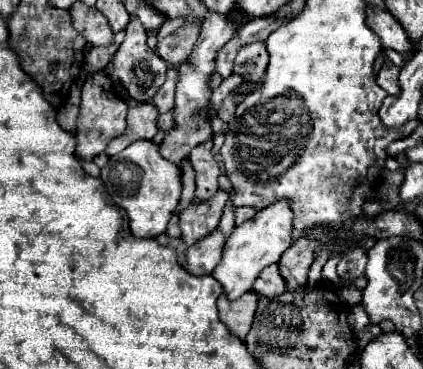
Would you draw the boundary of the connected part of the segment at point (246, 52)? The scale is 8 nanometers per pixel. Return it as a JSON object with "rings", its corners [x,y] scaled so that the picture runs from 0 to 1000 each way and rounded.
{"rings":[[[596,114],[596,125],[577,125],[567,146],[558,146],[558,168],[548,195],[572,206],[582,228],[615,228],[634,184],[634,136],[629,114]]]}

